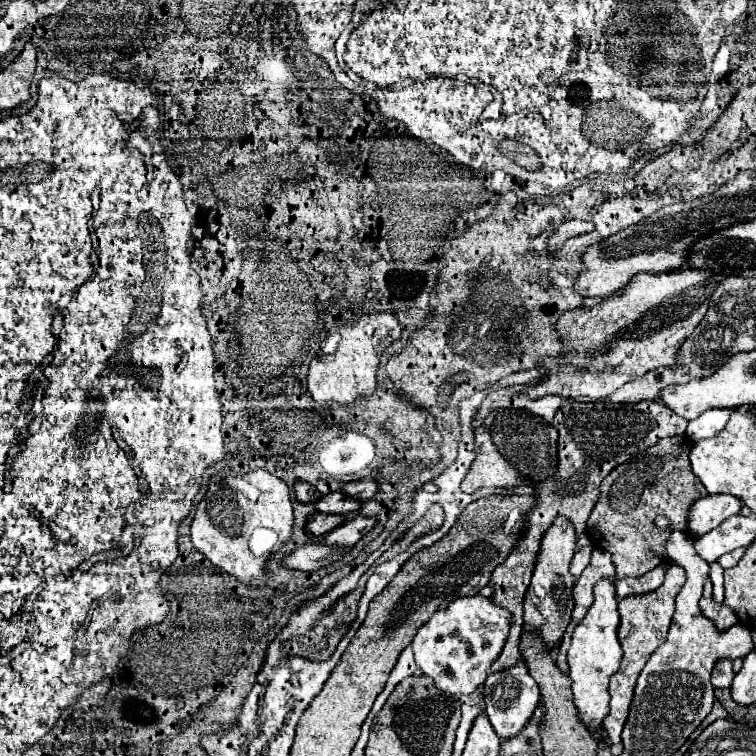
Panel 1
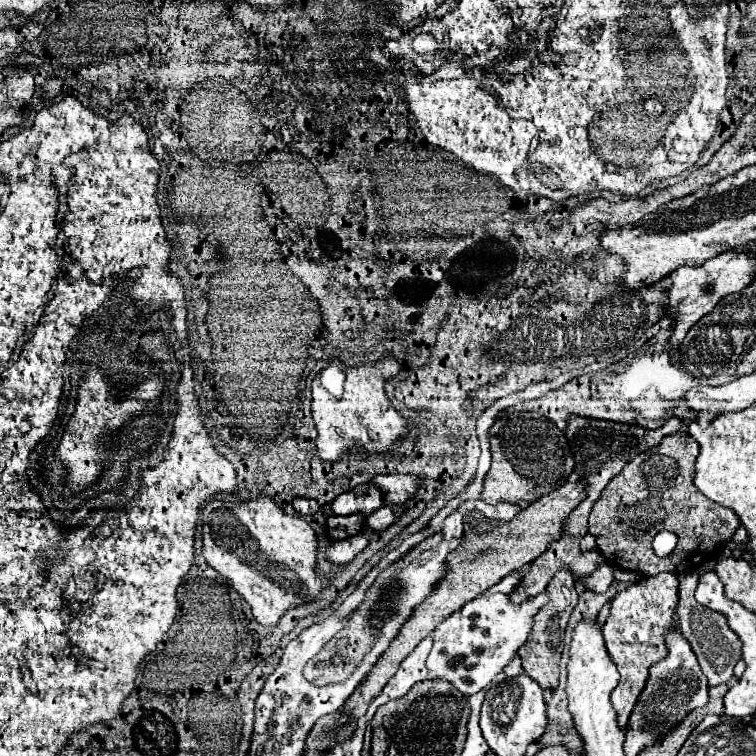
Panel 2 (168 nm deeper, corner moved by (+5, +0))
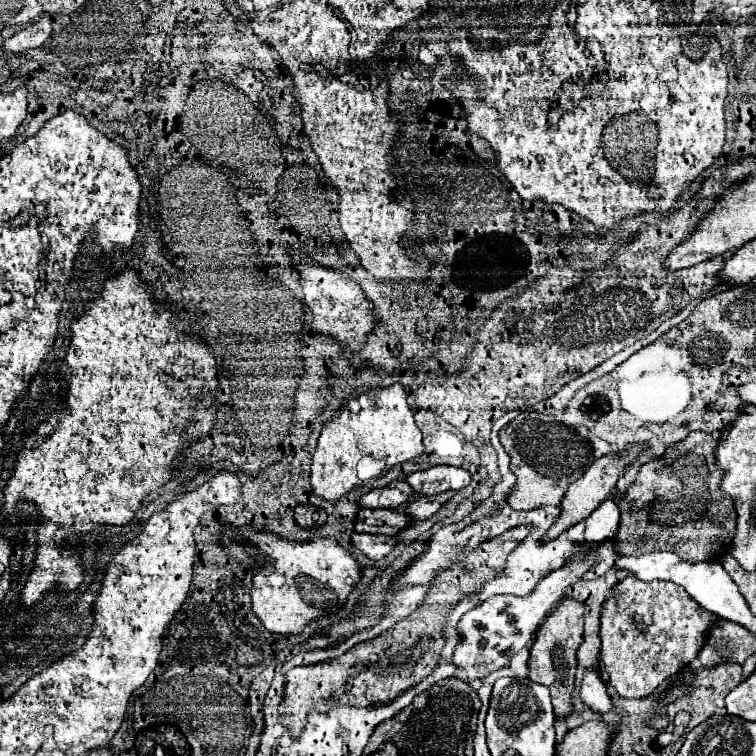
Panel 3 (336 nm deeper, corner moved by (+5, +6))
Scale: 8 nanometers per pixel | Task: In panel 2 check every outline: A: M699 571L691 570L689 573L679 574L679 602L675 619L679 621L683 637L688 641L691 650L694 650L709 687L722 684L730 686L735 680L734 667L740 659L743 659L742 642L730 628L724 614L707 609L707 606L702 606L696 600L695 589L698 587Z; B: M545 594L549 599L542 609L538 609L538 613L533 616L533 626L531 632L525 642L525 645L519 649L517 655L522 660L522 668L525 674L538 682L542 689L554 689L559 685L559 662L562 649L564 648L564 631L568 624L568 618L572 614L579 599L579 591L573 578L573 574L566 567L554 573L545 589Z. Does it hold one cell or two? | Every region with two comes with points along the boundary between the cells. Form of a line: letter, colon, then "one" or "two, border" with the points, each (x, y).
A: one
B: one

